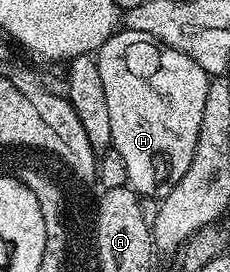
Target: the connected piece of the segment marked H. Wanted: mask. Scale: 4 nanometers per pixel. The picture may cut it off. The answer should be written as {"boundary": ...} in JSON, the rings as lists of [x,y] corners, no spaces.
{"boundary":[[[124,27],[117,31],[95,54],[98,72],[102,75],[102,88],[106,91],[106,108],[110,111],[110,135],[112,148],[122,155],[126,163],[128,185],[140,197],[163,199],[178,187],[178,179],[190,171],[190,159],[194,159],[194,147],[198,147],[198,131],[202,127],[202,111],[206,107],[206,91],[210,75],[174,47],[146,35],[146,31],[134,31]]]}

